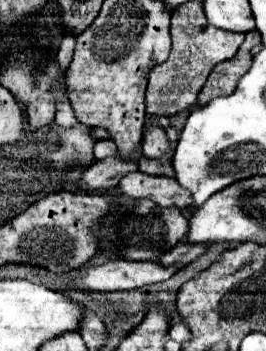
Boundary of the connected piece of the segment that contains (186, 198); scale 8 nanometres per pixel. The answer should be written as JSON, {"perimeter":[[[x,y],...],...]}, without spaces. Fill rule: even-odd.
{"perimeter":[[[134,172],[134,174],[128,174],[128,178],[122,178],[118,186],[126,196],[148,198],[160,206],[174,206],[184,214],[192,214],[190,190],[184,190],[176,182],[176,178],[148,176],[144,172]]]}

